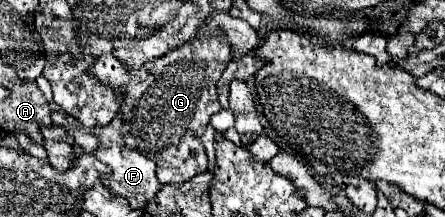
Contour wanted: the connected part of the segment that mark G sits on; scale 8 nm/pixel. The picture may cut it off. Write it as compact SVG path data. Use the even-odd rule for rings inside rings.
M223 34L221 38L197 36L161 58L145 62L137 70L131 66L127 68L125 62L115 60L113 56L101 56L87 72L101 84L109 84L111 90L121 94L121 112L107 126L91 130L91 134L99 138L99 148L107 148L113 142L137 148L143 156L149 156L155 160L155 164L159 164L161 184L183 184L185 180L205 172L207 156L201 136L211 114L221 110L217 100L217 82L229 60L231 46ZM165 68L169 68L173 74L169 80ZM123 122L133 122L135 126Z

